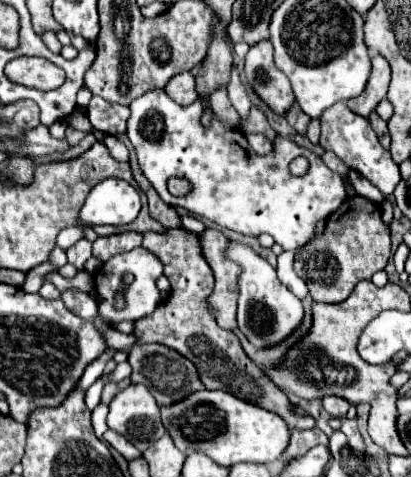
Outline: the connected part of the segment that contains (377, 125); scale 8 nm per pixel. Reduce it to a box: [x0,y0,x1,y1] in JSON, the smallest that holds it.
[370,113,390,149]

